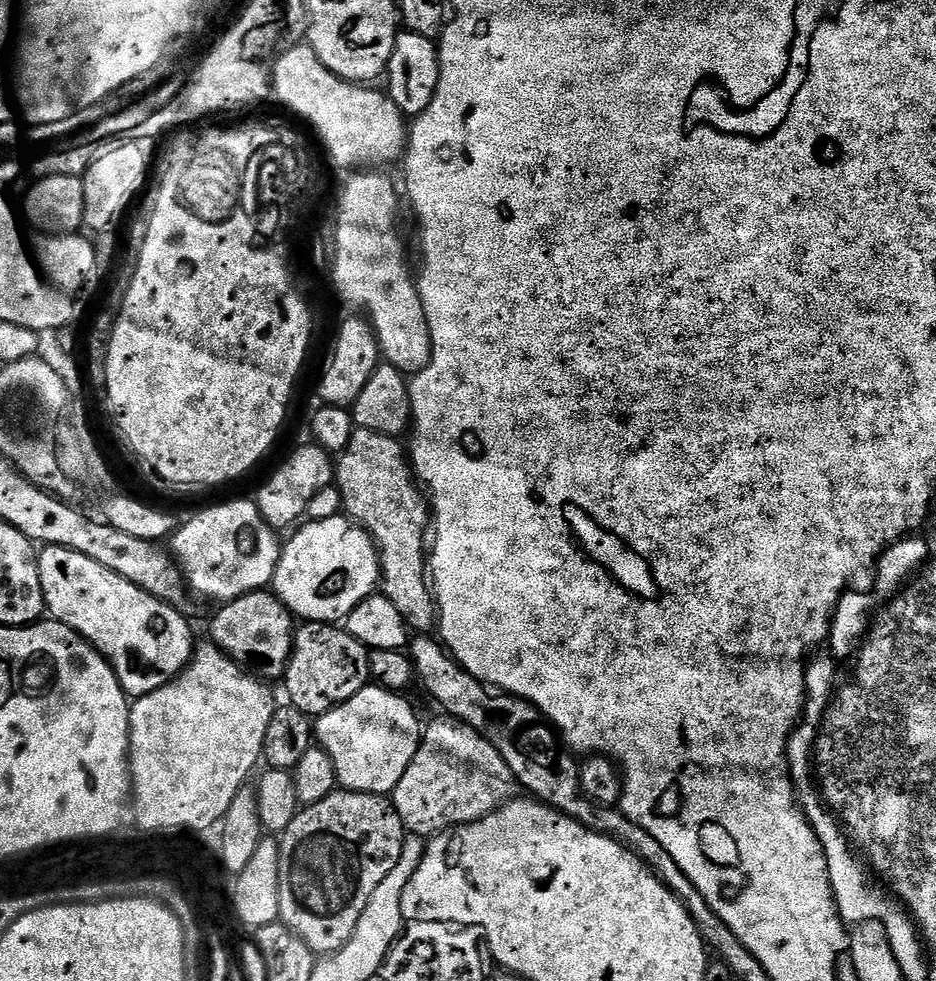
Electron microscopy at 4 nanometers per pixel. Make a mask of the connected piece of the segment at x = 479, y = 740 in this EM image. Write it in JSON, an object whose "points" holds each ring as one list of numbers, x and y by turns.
{"points":[[444,716,440,718,425,727,421,744,417,748,410,766,407,767,406,772,399,779,398,786,390,796,396,813,402,819,405,831,411,835,412,833,418,835,415,836,418,838,431,838,449,828,481,820,482,817,488,816,504,803,515,799,520,792,516,775,513,774,510,766,506,764,498,750,495,750,492,743,460,720]]}

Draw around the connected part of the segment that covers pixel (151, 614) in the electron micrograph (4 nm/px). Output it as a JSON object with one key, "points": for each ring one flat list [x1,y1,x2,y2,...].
{"points":[[49,544,38,552,40,581,47,615,70,626,88,641,114,670,130,698,145,696,169,684,188,665,194,651,192,628,179,607,151,596,134,582,106,570,102,562,69,548]]}

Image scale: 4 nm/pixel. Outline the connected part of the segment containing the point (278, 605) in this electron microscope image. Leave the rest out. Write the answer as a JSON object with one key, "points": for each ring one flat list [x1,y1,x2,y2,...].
{"points":[[261,590,229,600,221,608,224,609,212,620,211,643,219,646,233,662,259,679,279,681,292,656,294,617,288,607,271,591]]}

